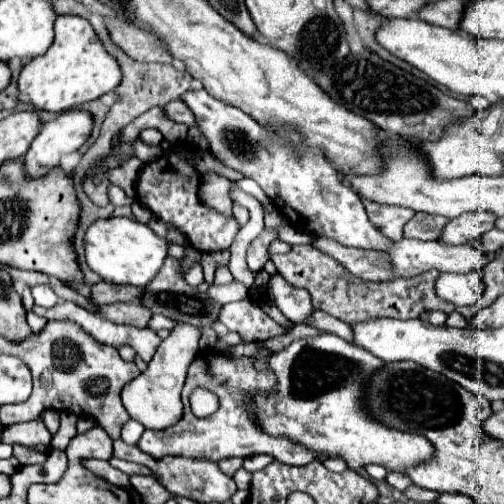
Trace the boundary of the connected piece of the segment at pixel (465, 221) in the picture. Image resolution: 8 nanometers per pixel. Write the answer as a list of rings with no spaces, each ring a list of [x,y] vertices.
[[[472,212],[472,214],[458,216],[444,226],[444,232],[440,232],[438,242],[446,244],[446,246],[468,244],[468,242],[480,238],[490,228],[494,228],[494,222],[496,222],[496,218],[486,212]]]

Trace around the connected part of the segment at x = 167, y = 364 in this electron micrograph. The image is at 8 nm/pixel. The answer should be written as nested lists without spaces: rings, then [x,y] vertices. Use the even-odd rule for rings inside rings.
[[[176,324],[166,340],[158,346],[152,362],[148,364],[148,370],[142,372],[136,380],[124,386],[122,390],[122,404],[130,418],[140,422],[148,430],[162,430],[170,428],[180,420],[184,414],[184,406],[180,400],[180,392],[186,380],[188,364],[194,360],[198,354],[198,340],[200,340],[200,330],[192,328],[192,324]]]

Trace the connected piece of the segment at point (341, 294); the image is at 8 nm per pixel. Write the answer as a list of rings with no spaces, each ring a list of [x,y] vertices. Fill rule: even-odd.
[[[312,244],[292,246],[286,254],[272,256],[276,270],[294,286],[306,288],[311,295],[312,306],[316,310],[322,310],[342,322],[356,324],[370,318],[398,318],[398,320],[410,320],[418,318],[422,312],[426,312],[426,296],[428,296],[428,310],[442,310],[450,314],[456,306],[438,298],[434,292],[434,282],[440,272],[430,270],[414,278],[398,278],[392,282],[366,282],[362,278],[352,276],[346,268],[340,268],[332,256],[328,256]]]

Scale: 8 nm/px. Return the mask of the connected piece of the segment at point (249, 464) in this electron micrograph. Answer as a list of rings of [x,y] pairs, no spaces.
[[[248,456],[248,458],[244,460],[244,468],[246,468],[248,472],[256,472],[256,470],[268,466],[272,460],[274,460],[272,456]]]

